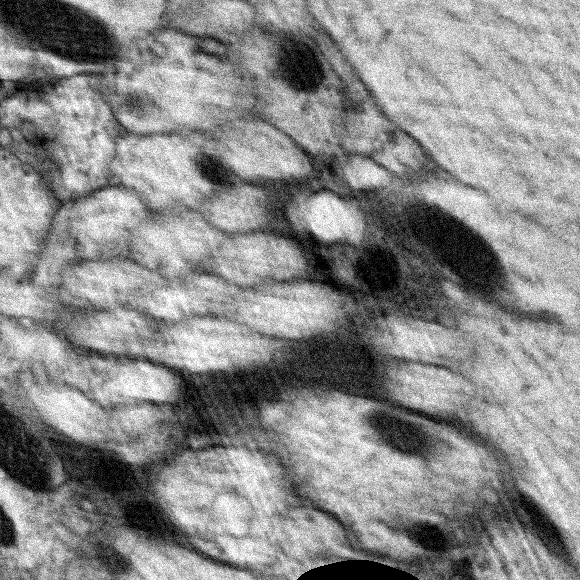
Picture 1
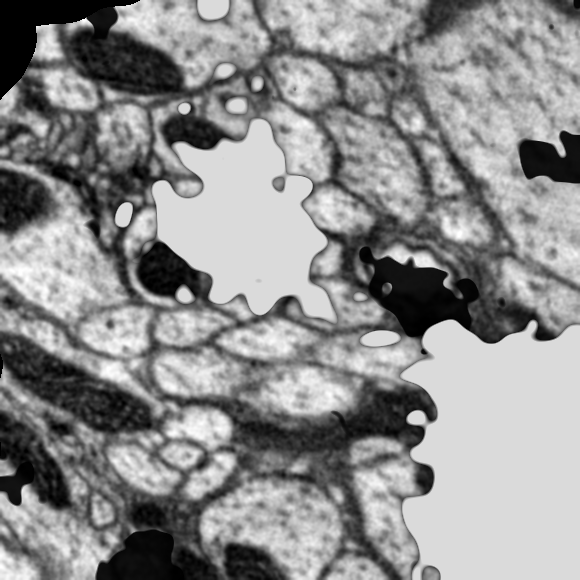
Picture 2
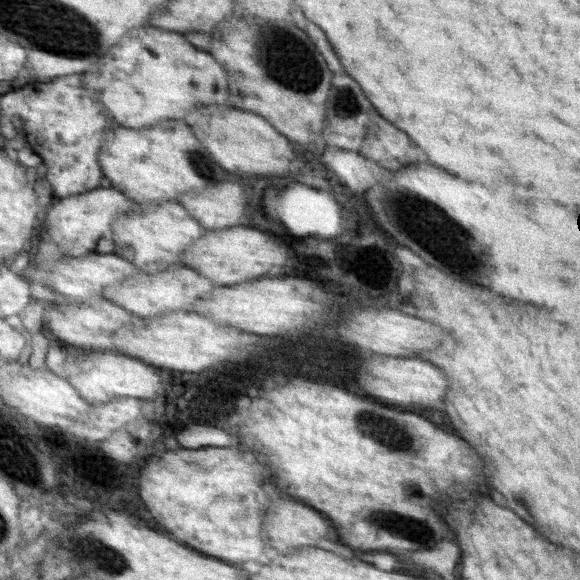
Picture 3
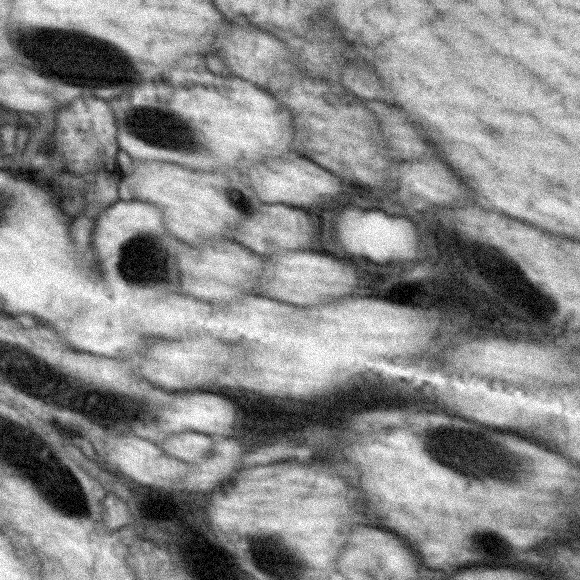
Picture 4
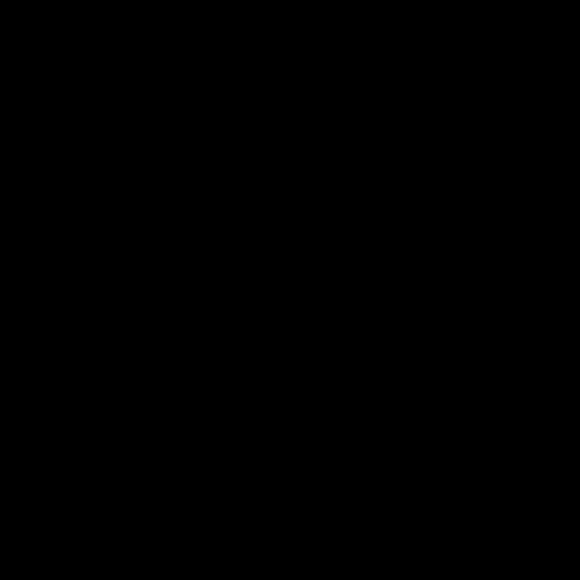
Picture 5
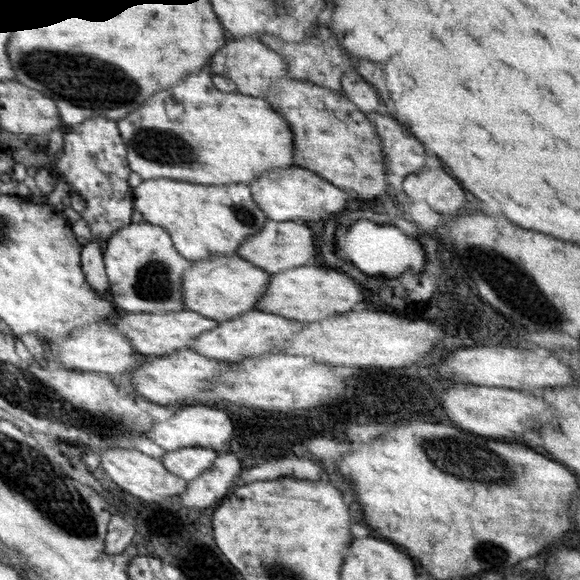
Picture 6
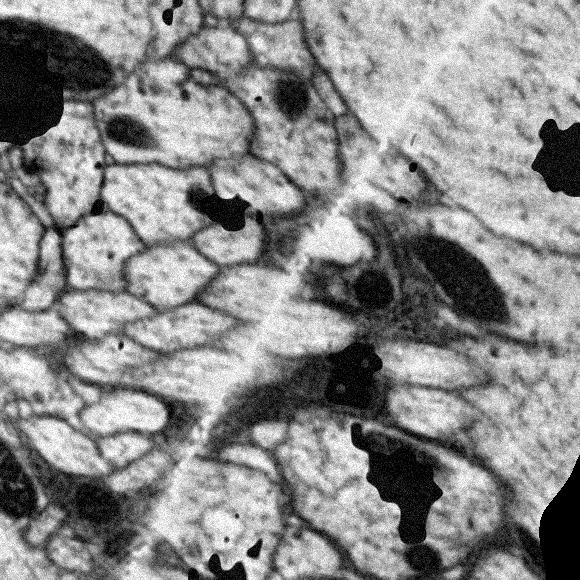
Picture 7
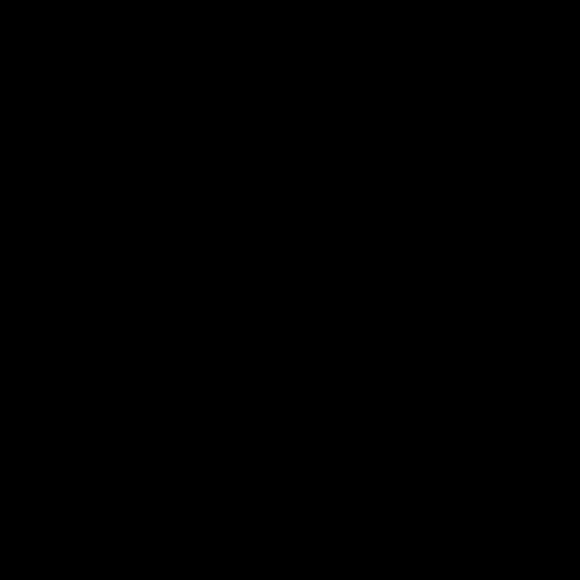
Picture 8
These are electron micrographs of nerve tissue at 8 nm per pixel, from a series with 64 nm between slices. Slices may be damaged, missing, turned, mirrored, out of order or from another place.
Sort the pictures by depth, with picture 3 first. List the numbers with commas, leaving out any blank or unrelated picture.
3, 1, 7, 6, 4, 2

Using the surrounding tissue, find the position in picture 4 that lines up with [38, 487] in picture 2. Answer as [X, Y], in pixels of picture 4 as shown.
[54, 494]

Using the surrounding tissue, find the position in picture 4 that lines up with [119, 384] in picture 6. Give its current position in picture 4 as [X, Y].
[114, 365]

